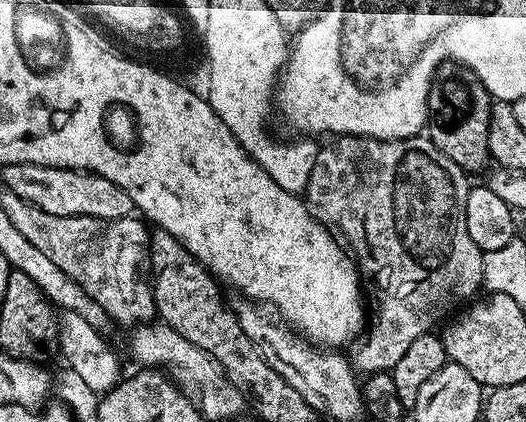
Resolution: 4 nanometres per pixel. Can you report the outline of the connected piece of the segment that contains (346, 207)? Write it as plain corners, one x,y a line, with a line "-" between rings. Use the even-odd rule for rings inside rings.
345,134
328,142
331,143
323,144
315,157
313,172
309,176
309,184
305,191
305,200
316,219
333,227
342,235
345,242
345,237
347,237
348,243
346,242
346,245
349,247
350,253
357,259
358,269
364,275
375,273
375,302
379,305
379,319
372,326
370,323
366,333
350,347
349,361
352,367
363,376
389,372
395,367
397,360
401,360
401,356
405,356
409,344
413,344
413,340
417,340
417,336
434,331
436,329
435,325
439,321
442,323
452,311
462,307
468,300
474,299
480,293
478,290
481,290
483,286
484,251
479,250
477,244
473,244
473,239
469,236
469,228
465,228
465,204
467,203
467,191
469,189
468,175
457,163
449,160
449,156
445,156
445,152
438,150
432,144
430,137
427,136
388,138
384,140
382,138
366,138
360,134

